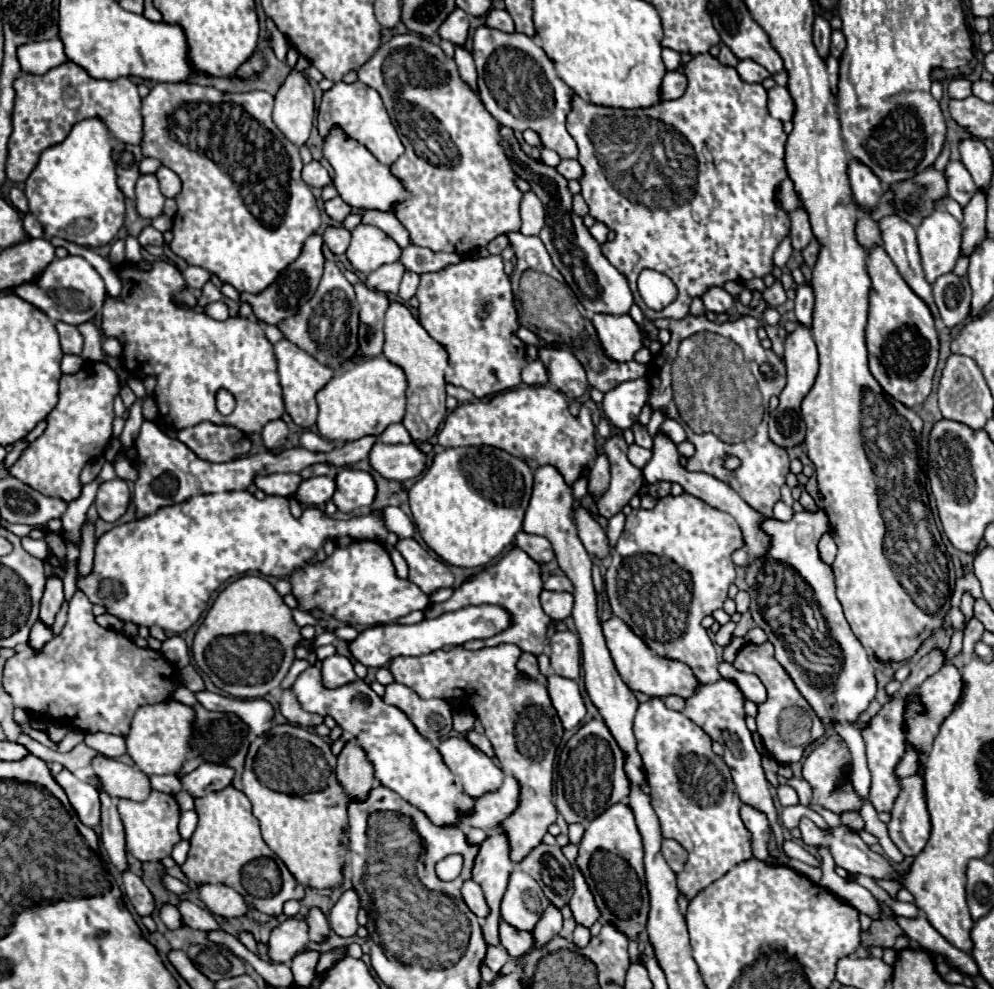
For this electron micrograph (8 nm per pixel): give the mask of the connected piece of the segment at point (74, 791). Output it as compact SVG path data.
M62 769L58 775L54 775L54 779L68 795L68 801L76 811L78 819L88 827L100 825L100 799L96 787L76 779L68 769Z

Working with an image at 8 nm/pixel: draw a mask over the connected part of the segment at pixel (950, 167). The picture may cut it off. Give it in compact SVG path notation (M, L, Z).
M950 161L946 165L944 173L948 177L948 193L950 193L950 197L956 199L960 207L966 207L968 201L972 199L972 195L978 191L978 187L974 185L974 179L970 177L968 169L960 161Z

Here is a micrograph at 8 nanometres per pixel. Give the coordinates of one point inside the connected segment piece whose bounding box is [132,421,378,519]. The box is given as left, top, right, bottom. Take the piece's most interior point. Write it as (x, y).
(168, 472)

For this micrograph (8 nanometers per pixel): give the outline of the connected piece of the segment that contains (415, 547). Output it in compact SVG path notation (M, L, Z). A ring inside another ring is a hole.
M400 539L396 543L396 549L408 563L408 579L416 583L426 595L432 595L438 589L452 587L454 575L448 569L448 565L434 557L428 549L424 549L418 541L414 539Z

